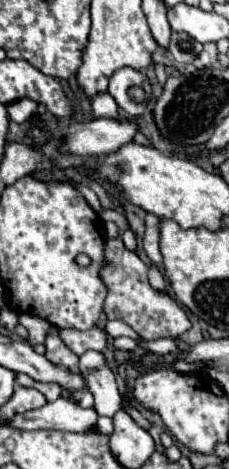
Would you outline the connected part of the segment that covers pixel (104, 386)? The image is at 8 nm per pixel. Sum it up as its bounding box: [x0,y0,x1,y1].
[80,350,122,416]

